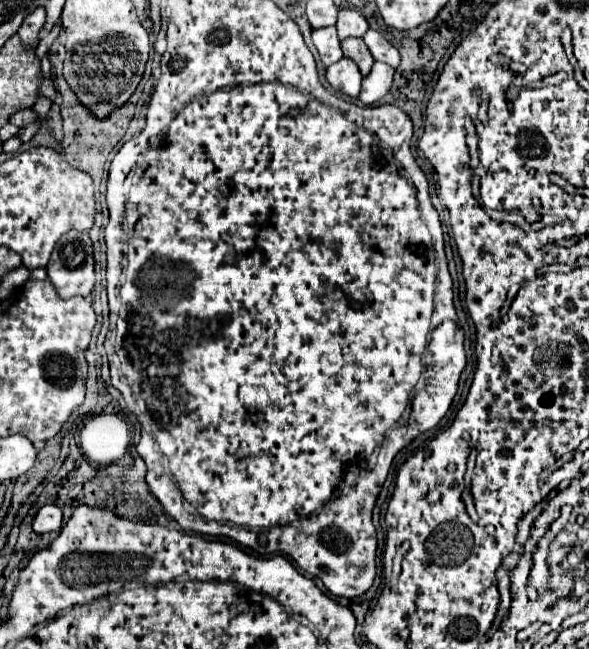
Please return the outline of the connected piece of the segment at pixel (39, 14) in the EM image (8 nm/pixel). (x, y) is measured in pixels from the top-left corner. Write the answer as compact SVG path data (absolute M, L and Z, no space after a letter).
M41 6L25 16L25 20L17 32L21 36L21 40L25 42L25 46L37 46L39 30L43 28L43 24L45 24L45 10Z

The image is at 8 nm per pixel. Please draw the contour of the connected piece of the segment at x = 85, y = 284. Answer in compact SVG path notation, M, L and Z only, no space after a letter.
M79 230L65 232L53 248L47 276L61 298L89 296L95 284L93 242Z

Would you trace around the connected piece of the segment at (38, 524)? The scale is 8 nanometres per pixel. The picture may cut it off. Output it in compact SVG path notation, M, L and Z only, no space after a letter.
M45 504L41 506L41 510L35 516L33 522L33 530L37 534L45 534L45 532L59 532L63 524L63 514L55 504Z

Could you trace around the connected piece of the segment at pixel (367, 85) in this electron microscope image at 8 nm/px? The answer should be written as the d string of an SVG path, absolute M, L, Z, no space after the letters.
M375 62L369 76L363 78L359 100L363 104L373 104L373 102L381 100L391 88L393 74L395 74L395 70L391 66L385 66L383 62Z

